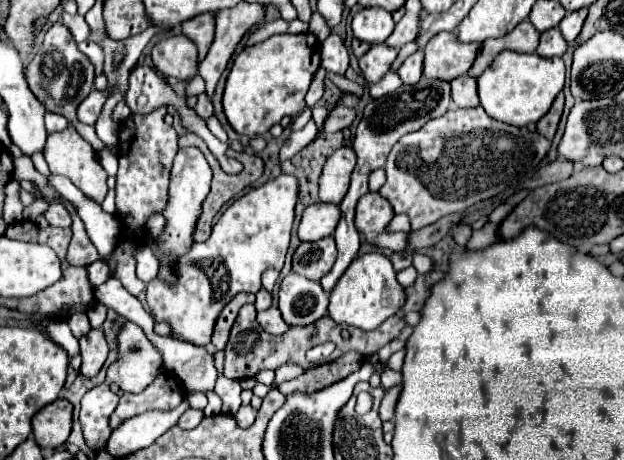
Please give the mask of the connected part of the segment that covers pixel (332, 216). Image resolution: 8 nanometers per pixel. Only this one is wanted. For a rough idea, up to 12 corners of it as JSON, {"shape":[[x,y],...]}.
{"shape":[[308,205],[300,227],[300,241],[332,235],[340,221],[340,207]]}

